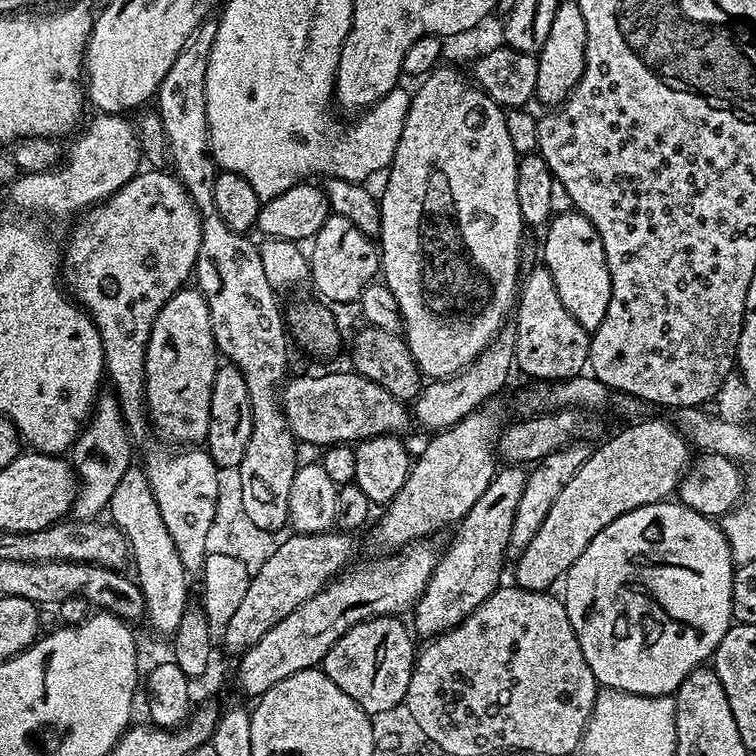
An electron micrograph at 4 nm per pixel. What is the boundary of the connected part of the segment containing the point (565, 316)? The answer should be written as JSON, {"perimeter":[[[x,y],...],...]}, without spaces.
{"perimeter":[[[537,266],[523,273],[522,283],[518,288],[518,299],[514,309],[514,331],[516,333],[516,359],[515,367],[520,368],[528,376],[533,376],[536,382],[555,382],[557,380],[568,380],[571,376],[581,375],[588,363],[588,342],[590,333],[579,324],[562,306],[562,298],[558,298],[558,286],[554,286],[554,278],[550,270],[543,266]]]}

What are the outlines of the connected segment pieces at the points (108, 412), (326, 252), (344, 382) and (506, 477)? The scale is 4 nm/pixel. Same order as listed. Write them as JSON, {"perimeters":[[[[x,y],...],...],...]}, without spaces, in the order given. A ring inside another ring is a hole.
{"perimeters":[[[[101,395],[97,399],[92,415],[80,429],[70,449],[70,463],[76,473],[78,491],[76,501],[70,513],[73,520],[95,521],[101,511],[107,509],[114,490],[125,483],[124,475],[128,472],[128,463],[132,460],[132,444],[128,425],[120,409],[120,401],[115,395]],[[124,480],[124,481],[123,481]]],[[[329,215],[328,221],[310,241],[310,284],[316,287],[315,295],[329,305],[352,304],[360,299],[367,284],[373,283],[380,272],[380,253],[369,237],[363,236],[350,222],[350,218]]],[[[347,371],[291,377],[281,387],[281,408],[297,441],[325,448],[334,444],[354,444],[374,436],[401,435],[412,426],[411,411],[406,410],[403,401],[364,375]]],[[[501,467],[497,471],[496,477],[490,482],[490,486],[486,486],[486,494],[482,494],[482,498],[478,498],[478,502],[474,502],[474,506],[470,506],[470,510],[455,529],[457,532],[456,537],[452,540],[452,545],[437,559],[436,569],[432,572],[430,582],[419,600],[416,601],[414,632],[417,637],[431,638],[458,626],[470,613],[478,610],[478,606],[482,606],[482,602],[486,602],[486,598],[490,598],[490,594],[494,594],[496,589],[501,587],[500,571],[504,568],[504,555],[510,552],[514,514],[518,502],[522,502],[522,490],[527,481],[528,472],[523,467]]]]}

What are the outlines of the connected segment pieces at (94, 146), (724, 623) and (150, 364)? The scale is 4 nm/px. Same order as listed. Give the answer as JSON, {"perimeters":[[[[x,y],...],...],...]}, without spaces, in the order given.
{"perimeters":[[[[96,114],[88,124],[88,132],[81,131],[75,137],[77,140],[68,152],[68,164],[61,163],[44,172],[24,172],[16,177],[10,185],[13,202],[32,216],[45,212],[64,220],[71,212],[83,213],[113,196],[142,168],[137,129],[124,120],[127,119],[120,114]]],[[[661,502],[650,506],[638,506],[638,510],[630,510],[622,514],[622,518],[614,518],[610,526],[594,534],[590,546],[582,550],[578,562],[574,562],[574,566],[570,566],[570,570],[563,577],[562,599],[566,606],[566,614],[570,618],[570,626],[574,626],[574,634],[578,638],[578,646],[582,646],[586,666],[590,666],[596,683],[601,689],[613,688],[619,692],[629,692],[639,696],[672,696],[682,686],[684,679],[715,653],[718,642],[722,642],[722,638],[734,623],[732,619],[734,561],[724,531],[713,517],[703,516],[681,502],[672,503]]],[[[195,286],[179,288],[154,318],[144,363],[146,416],[164,439],[161,441],[176,446],[196,446],[207,441],[210,390],[217,367],[218,353],[206,298]]]]}

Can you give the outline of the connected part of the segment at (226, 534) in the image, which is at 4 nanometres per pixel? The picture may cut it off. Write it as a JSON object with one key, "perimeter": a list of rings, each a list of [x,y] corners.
{"perimeter":[[[222,467],[218,472],[218,500],[215,503],[214,521],[209,533],[206,534],[206,548],[208,555],[217,558],[238,560],[241,569],[248,575],[256,575],[258,570],[266,564],[266,560],[275,553],[282,542],[286,542],[294,531],[290,525],[284,525],[276,532],[259,530],[254,526],[243,509],[242,503],[242,476],[240,467]]]}

